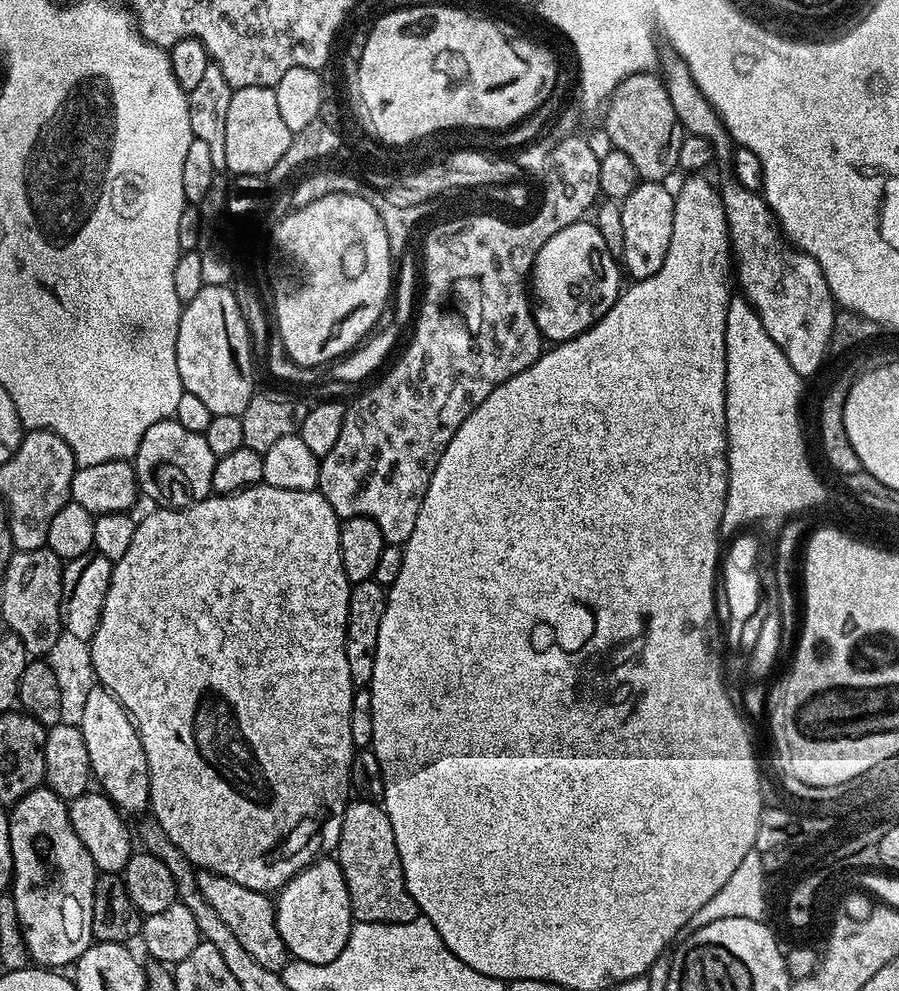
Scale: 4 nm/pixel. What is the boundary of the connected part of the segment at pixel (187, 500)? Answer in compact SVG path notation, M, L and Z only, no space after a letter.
M174 418L159 420L142 434L142 442L134 457L136 483L157 505L166 508L189 508L212 492L214 466L218 457L210 450L203 434L186 430Z

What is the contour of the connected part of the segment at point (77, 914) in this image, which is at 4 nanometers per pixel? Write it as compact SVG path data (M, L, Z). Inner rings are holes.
M47 786L34 789L17 804L11 805L8 837L12 847L13 870L10 895L17 907L17 919L29 957L37 965L49 970L64 970L67 964L68 967L75 965L76 959L86 954L86 950L94 942L92 907L98 869L70 822L68 804Z

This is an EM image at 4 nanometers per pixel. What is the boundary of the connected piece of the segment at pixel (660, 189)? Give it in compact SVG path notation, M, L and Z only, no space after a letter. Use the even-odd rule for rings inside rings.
M641 182L634 191L620 204L623 243L625 252L622 259L623 269L632 275L633 281L650 278L650 274L658 274L662 270L662 262L666 262L666 250L670 250L670 233L674 231L673 189L664 188L660 182Z

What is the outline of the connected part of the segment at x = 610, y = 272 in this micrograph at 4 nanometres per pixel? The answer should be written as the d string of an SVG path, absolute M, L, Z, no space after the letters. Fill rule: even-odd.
M581 222L558 230L558 234L554 234L554 238L546 242L546 246L536 251L536 261L532 264L530 288L534 293L534 315L541 337L545 341L552 340L548 342L563 342L582 335L587 328L593 328L611 310L620 296L620 274L622 276L621 265L607 250L605 239L595 223Z

